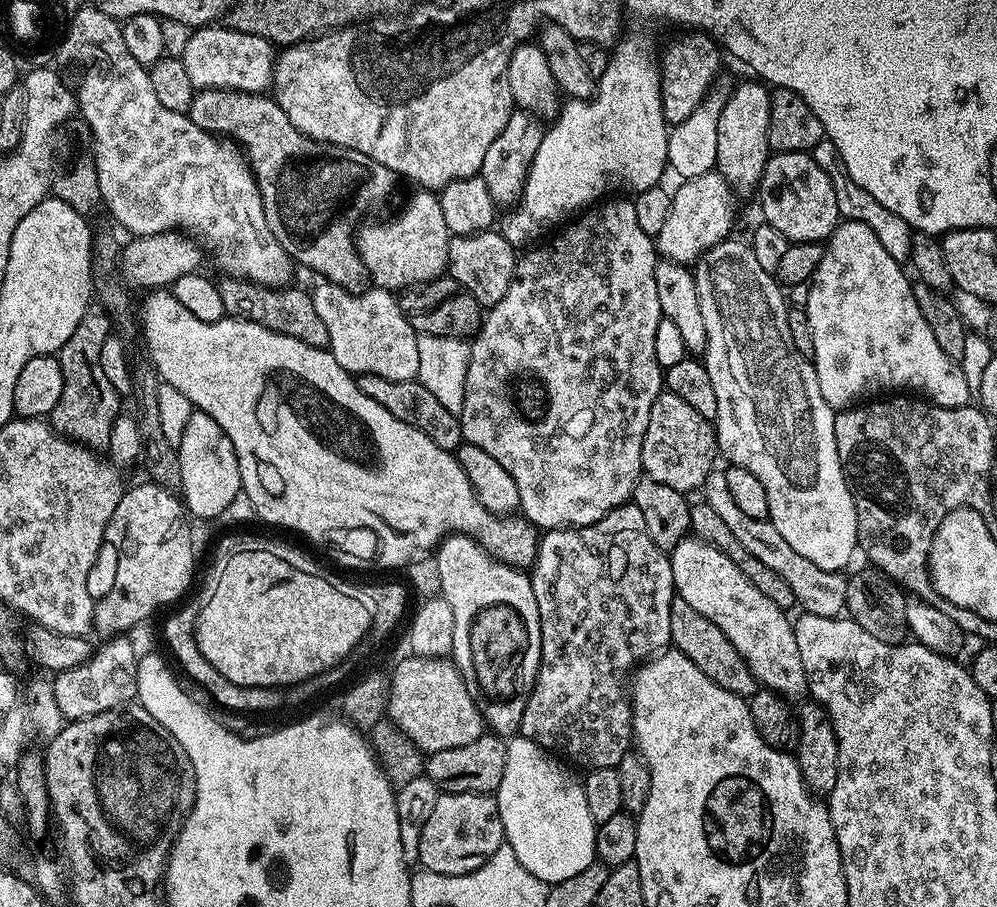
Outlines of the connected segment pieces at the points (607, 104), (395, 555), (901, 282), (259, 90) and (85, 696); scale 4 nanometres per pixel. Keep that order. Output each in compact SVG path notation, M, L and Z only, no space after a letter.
M648 36L624 39L615 41L611 49L612 57L609 58L604 73L603 68L599 73L592 97L589 100L565 99L558 115L551 121L552 129L549 127L545 131L538 146L538 154L534 154L534 162L528 168L524 193L515 207L509 211L513 212L505 220L503 217L499 221L498 231L504 235L506 242L514 246L535 245L543 237L540 236L543 232L551 233L557 226L571 221L577 214L603 201L609 194L645 192L663 181L660 179L668 168L670 125L662 114L658 48L656 52L656 44Z
M152 290L152 291L149 291L149 292L148 292L148 293L147 293L147 294L148 294L148 295L149 295L149 296L148 296L148 297L146 297L146 298L145 298L145 300L144 300L144 305L143 305L143 302L142 302L142 303L141 303L141 304L140 304L140 305L139 305L139 308L138 308L138 321L139 321L139 327L140 327L140 328L141 328L141 329L142 329L142 342L143 342L143 340L144 340L144 344L145 344L145 346L146 346L146 347L148 347L148 351L146 351L146 356L147 356L147 358L148 358L148 360L150 360L150 361L151 361L151 364L152 364L152 365L153 365L153 367L155 367L155 368L156 368L156 372L157 372L157 374L158 374L158 376L159 376L159 377L160 377L160 379L161 379L161 381L163 381L163 383L166 383L166 384L169 384L169 385L170 385L170 386L174 386L174 390L179 390L179 392L180 392L180 393L181 393L181 394L186 394L186 398L190 398L190 402L191 402L191 403L192 403L192 405L193 405L193 406L195 406L195 407L196 407L196 408L197 408L197 409L199 409L199 411L201 411L201 412L205 412L205 413L206 413L206 414L210 414L210 418L214 418L214 422L218 422L218 426L222 426L222 430L223 430L223 431L224 431L224 433L225 433L225 434L226 434L226 438L230 438L230 442L231 442L231 443L232 443L232 445L233 445L233 446L234 446L234 454L238 454L238 470L239 470L239 471L240 471L240 487L241 487L241 489L242 489L242 492L243 492L243 495L244 495L244 496L245 496L245 497L246 497L246 496L247 496L247 495L248 495L248 500L249 500L249 501L248 501L248 500L247 500L247 503L248 503L248 504L249 504L249 505L250 505L250 508L251 508L251 504L250 504L250 503L252 503L252 508L253 508L253 510L254 510L254 511L256 511L256 512L257 512L257 514L258 514L258 515L260 515L260 516L261 516L261 518L262 518L262 519L264 519L264 520L265 520L265 522L266 522L266 523L268 523L268 524L273 524L273 526L274 526L274 527L276 527L276 528L289 528L289 530L290 530L290 531L292 531L292 532L301 532L301 534L302 534L302 535L304 535L304 536L305 536L305 538L306 538L306 539L308 539L308 540L313 540L313 542L314 542L314 543L316 543L316 544L325 544L325 546L326 546L326 547L328 547L328 548L337 548L337 550L338 550L338 551L340 551L340 552L341 552L341 554L342 554L342 555L344 555L344 556L348 556L348 564L349 564L349 566L350 566L350 567L352 567L352 568L368 568L368 567L372 567L372 568L400 568L400 567L401 567L401 568L400 568L400 569L403 569L403 568L404 568L404 567L405 567L405 566L407 566L407 565L409 565L409 564L411 564L411 563L412 563L412 561L413 561L413 560L415 560L415 559L416 559L416 557L418 557L418 556L423 556L423 555L425 555L425 554L428 554L428 553L431 553L431 552L432 552L432 551L433 551L433 549L435 549L435 548L436 548L436 547L437 547L437 545L439 545L439 543L440 543L440 541L441 541L441 540L443 540L443 539L444 539L444 537L445 537L445 536L447 536L447 535L449 535L449 534L459 534L459 535L462 535L462 536L469 536L469 537L470 537L470 539L471 539L471 540L476 540L476 541L477 541L477 542L478 542L478 543L480 543L480 545L482 545L482 547L483 547L483 548L485 548L485 549L486 549L486 551L487 551L487 552L488 552L488 553L489 553L489 554L490 554L490 555L492 555L492 557L494 557L494 558L495 558L495 559L496 559L496 560L501 560L501 561L502 561L502 563L503 563L503 564L508 564L508 565L509 565L509 566L511 566L511 567L512 567L512 568L519 568L519 569L521 569L521 570L524 570L524 569L527 569L527 568L528 568L528 567L529 567L529 565L531 565L531 563L532 563L532 561L533 561L533 560L535 560L535 558L536 558L536 546L537 546L537 543L538 543L538 529L537 529L537 527L536 527L536 525L534 525L534 524L532 524L532 523L530 523L530 522L529 522L529 521L528 521L528 520L525 520L525 519L524 519L524 517L523 517L523 515L520 515L520 514L497 514L497 513L495 513L495 512L488 512L488 511L487 511L487 510L486 510L486 506L482 506L482 502L478 502L478 498L477 498L477 497L476 497L476 495L475 495L475 494L474 494L474 486L470 486L470 480L469 480L469 479L468 479L468 478L466 478L466 472L465 472L465 471L464 471L464 470L462 470L462 466L458 466L458 462L457 462L457 461L456 461L456 457L455 457L455 455L453 455L453 453L450 453L450 452L447 452L447 451L446 451L446 450L442 450L442 446L438 446L438 442L433 442L433 440L432 440L432 439L430 439L430 438L426 438L426 434L422 434L422 430L418 430L418 429L417 429L417 428L415 428L415 427L414 427L414 426L410 426L410 425L409 425L409 424L407 424L407 423L406 423L406 422L402 422L402 418L394 418L394 414L390 414L390 410L386 410L386 406L378 406L378 402L374 402L374 398L366 398L366 394L362 394L362 390L358 390L358 386L357 386L357 385L356 385L356 376L355 376L355 375L353 375L353 373L350 373L350 372L347 372L347 371L346 371L346 370L342 370L342 366L338 366L338 362L337 362L337 361L336 361L336 360L335 360L335 358L333 358L333 356L332 356L332 354L331 354L331 352L329 352L329 351L328 351L328 349L327 349L327 348L315 348L315 347L314 347L314 346L310 346L310 345L309 345L309 344L307 344L307 343L306 343L306 342L298 342L298 338L290 338L290 337L289 337L289 336L287 336L287 335L286 335L286 334L278 334L278 333L277 333L277 332L275 332L275 331L274 331L274 330L270 330L270 329L269 329L269 328L267 328L267 327L266 327L266 326L262 326L262 325L261 325L261 324L255 324L255 323L254 323L254 322L246 322L246 321L245 321L245 320L234 320L234 319L231 319L231 318L225 318L225 319L222 319L222 320L215 320L215 321L214 321L214 322L202 322L202 318L194 318L194 314L190 314L190 310L186 310L186 306L182 306L182 302L178 302L178 298L177 298L177 297L176 297L176 295L175 295L175 294L174 294L174 293L173 293L173 292L172 292L172 291L170 291L170 290Z
M844 220L837 224L832 235L824 244L822 262L818 262L818 270L814 270L811 281L807 285L808 301L803 301L802 307L804 313L808 315L810 334L814 334L814 354L810 359L812 365L816 367L818 386L822 389L822 398L826 398L826 402L834 410L857 407L861 402L879 397L881 394L915 394L917 397L937 404L940 408L962 408L969 403L970 395L966 378L963 377L963 370L957 361L950 359L946 350L942 350L942 346L938 346L938 338L934 338L934 330L930 330L926 318L922 318L922 310L918 310L918 302L914 298L912 289L913 281L910 279L909 273L907 271L904 273L900 268L903 268L901 261L890 258L890 254L886 254L886 246L882 246L876 229L866 226L862 222Z
M227 26L198 28L184 44L179 58L190 74L193 89L230 88L234 92L264 94L272 87L272 72L276 69L277 49L266 38L239 32Z
M128 638L119 642L104 642L97 647L92 657L82 666L74 666L74 670L55 673L53 684L50 684L52 698L60 710L61 717L65 721L81 720L90 718L94 714L103 712L115 712L125 706L131 705L136 700L136 679L138 678L138 651Z

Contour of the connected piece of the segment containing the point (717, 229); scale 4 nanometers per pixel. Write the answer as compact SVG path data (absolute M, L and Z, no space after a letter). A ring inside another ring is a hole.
M713 170L684 180L680 189L672 192L670 214L662 230L654 238L656 251L665 260L673 260L685 266L695 265L715 244L729 239L732 228L732 187Z

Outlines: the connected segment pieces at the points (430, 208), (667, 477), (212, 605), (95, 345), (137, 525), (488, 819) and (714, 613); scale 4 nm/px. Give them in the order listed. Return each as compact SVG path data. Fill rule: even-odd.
M416 190L409 198L408 205L393 220L367 224L355 233L356 251L360 253L360 260L364 263L367 279L372 280L375 287L396 294L408 290L411 284L428 284L440 275L445 275L450 233L446 218L442 218L440 198L435 191Z
M661 391L654 406L650 406L650 422L646 425L646 438L642 438L643 475L665 486L674 486L679 492L692 494L713 472L715 460L718 460L718 449L713 421L682 402L678 394Z
M248 552L248 556L229 560L218 590L209 591L206 597L208 601L196 617L196 640L206 662L210 662L222 678L230 678L230 682L238 686L278 689L283 689L284 684L299 686L347 659L369 625L364 608L360 608L356 600L348 600L348 595L340 596L340 588L332 592L328 584L320 584L320 580L312 580L312 576L304 576L304 572L292 572L288 564L280 564L280 560L264 556L264 552Z
M93 302L86 314L82 314L82 322L78 322L74 334L70 334L66 346L62 346L58 353L62 366L62 398L58 398L58 406L54 406L50 423L59 436L93 450L107 449L116 417L122 412L122 398L114 386L110 386L106 373L102 371L102 345L110 335L111 318L98 303Z
M145 483L125 490L106 526L107 547L116 551L116 573L112 576L112 589L101 600L99 597L92 609L93 629L104 638L128 634L135 624L174 603L191 586L196 572L192 528L183 499L173 489Z
M446 792L434 802L434 811L422 826L422 838L418 842L418 864L421 869L438 874L466 874L481 868L499 848L505 844L502 818L498 814L495 795L483 792Z
M695 535L685 536L678 546L671 548L670 559L679 599L698 610L702 618L710 618L730 638L734 650L750 666L757 685L777 692L789 702L803 701L808 696L806 670L802 666L802 654L798 654L798 638L794 638L789 613L774 606L725 552Z

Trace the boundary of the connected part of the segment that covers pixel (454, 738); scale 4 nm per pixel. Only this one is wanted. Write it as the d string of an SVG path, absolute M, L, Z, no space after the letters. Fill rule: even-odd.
M411 654L405 657L390 672L386 716L394 726L398 726L398 730L402 730L402 734L406 734L406 738L410 738L410 742L414 742L414 746L418 746L425 754L431 754L438 750L450 750L454 746L466 746L466 742L474 742L485 735L486 725L482 714L474 698L470 698L470 690L466 690L466 682L451 659Z

